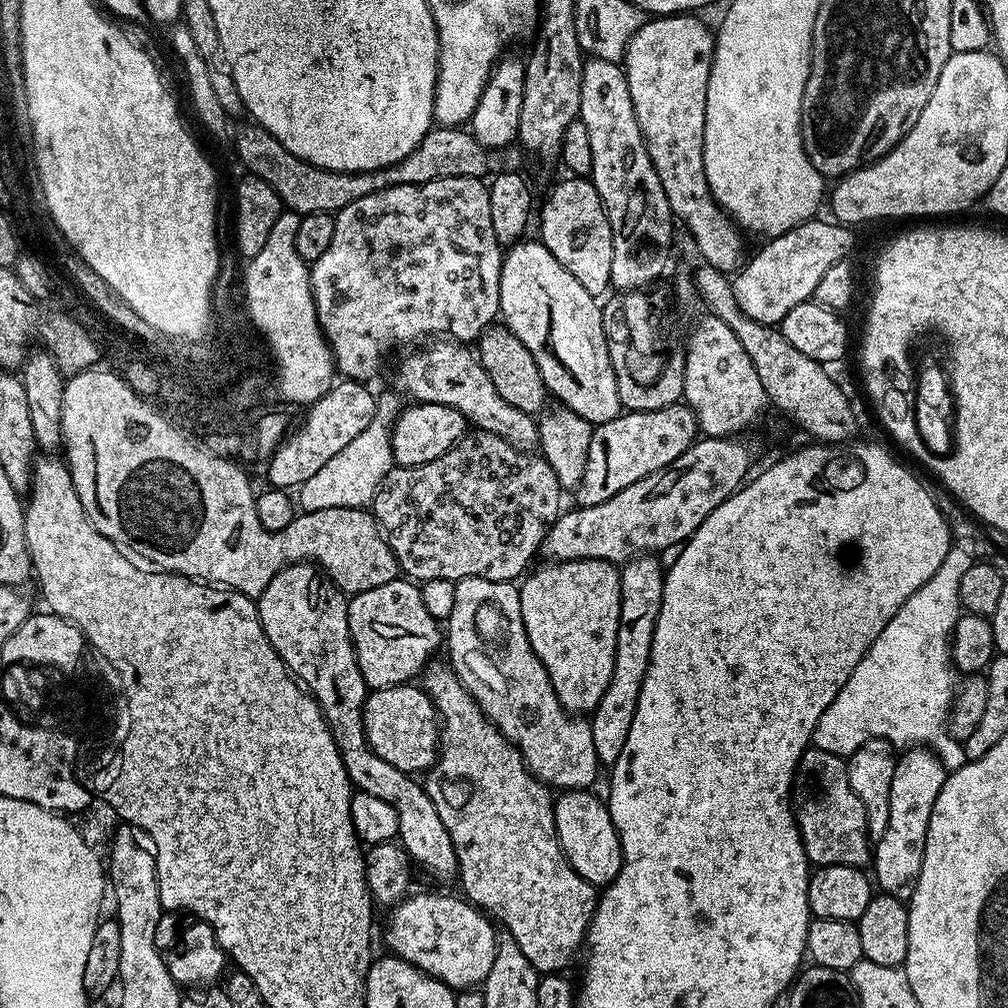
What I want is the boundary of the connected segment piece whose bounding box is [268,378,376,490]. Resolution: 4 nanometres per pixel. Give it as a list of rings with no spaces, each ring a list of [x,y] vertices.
[[[343,379],[309,405],[304,422],[271,455],[268,484],[273,489],[292,490],[309,481],[334,455],[375,423],[376,400],[361,381]]]

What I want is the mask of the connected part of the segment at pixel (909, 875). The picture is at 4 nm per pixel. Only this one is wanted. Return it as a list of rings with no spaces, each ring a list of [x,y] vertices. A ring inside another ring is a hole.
[[[912,746],[897,759],[894,782],[890,782],[890,818],[886,822],[886,830],[875,841],[874,855],[870,860],[875,887],[883,895],[905,902],[912,899],[912,891],[918,886],[918,878],[922,874],[930,814],[934,810],[934,802],[938,802],[945,779],[944,764],[931,748]]]

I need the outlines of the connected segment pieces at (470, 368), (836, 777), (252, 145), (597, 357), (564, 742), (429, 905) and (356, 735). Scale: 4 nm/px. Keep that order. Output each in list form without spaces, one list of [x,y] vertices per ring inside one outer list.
[[[436,342],[433,344],[436,344],[433,348],[424,348],[421,352],[410,353],[401,362],[400,369],[396,372],[396,384],[406,395],[412,396],[408,398],[421,404],[450,406],[462,413],[469,425],[475,426],[482,432],[498,434],[498,438],[510,442],[516,448],[532,450],[539,445],[540,430],[533,413],[523,412],[514,406],[510,406],[510,402],[506,402],[506,398],[502,398],[502,394],[498,394],[498,389],[494,387],[494,382],[490,382],[490,374],[486,374],[486,370],[480,365],[477,353],[473,349],[472,352],[468,349],[471,347],[465,346],[460,342]]]
[[[809,746],[804,751],[792,777],[792,813],[809,865],[849,864],[863,869],[869,863],[870,837],[866,810],[858,794],[850,790],[848,769],[841,757],[815,746]]]
[[[248,122],[248,125],[236,136],[236,156],[248,167],[247,171],[262,182],[266,182],[278,194],[281,205],[287,211],[298,212],[301,216],[318,214],[319,212],[341,212],[350,202],[358,202],[358,198],[366,198],[366,194],[374,194],[378,190],[386,190],[394,186],[410,186],[434,182],[438,178],[462,178],[463,176],[487,177],[497,172],[518,172],[525,166],[525,153],[519,147],[488,149],[482,146],[471,131],[463,127],[446,128],[433,126],[418,142],[418,146],[406,158],[394,162],[385,168],[373,172],[335,172],[314,166],[286,150],[274,134],[270,134],[259,124]]]
[[[533,238],[521,239],[519,243],[511,245],[503,253],[500,261],[500,315],[503,327],[509,328],[511,332],[518,338],[518,342],[522,342],[522,346],[526,346],[526,350],[530,350],[530,354],[534,354],[534,362],[538,362],[538,374],[542,374],[542,382],[545,388],[553,397],[557,396],[559,403],[565,408],[569,408],[574,414],[578,414],[587,424],[597,425],[610,422],[614,418],[622,415],[622,405],[618,398],[618,382],[614,378],[614,366],[610,362],[610,350],[606,342],[606,330],[604,329],[604,310],[601,301],[597,297],[591,296],[587,290],[582,287],[582,282],[578,282],[578,278],[574,278],[574,274],[570,274],[570,270],[566,270],[566,266],[562,266],[562,262],[558,262],[558,258],[554,258],[554,254],[550,254],[550,250],[539,239]]]
[[[482,578],[455,581],[454,606],[446,619],[446,652],[447,648],[450,667],[464,689],[519,750],[536,779],[556,790],[592,786],[596,768],[601,767],[594,750],[592,725],[583,715],[570,715],[558,702],[546,666],[526,638],[520,591],[515,583]]]
[[[440,892],[405,896],[391,909],[384,940],[391,955],[410,962],[448,988],[472,990],[483,985],[486,974],[490,974],[490,966],[494,966],[498,932],[481,909],[457,896],[443,896]]]
[[[311,563],[290,564],[287,568],[282,568],[277,576],[270,578],[270,586],[266,586],[266,590],[262,590],[258,597],[260,625],[280,656],[280,661],[288,667],[289,672],[307,689],[320,707],[320,713],[324,715],[324,721],[332,732],[353,789],[374,794],[374,798],[382,798],[382,802],[390,802],[390,806],[394,806],[398,814],[398,843],[408,853],[413,865],[421,864],[426,871],[433,872],[444,880],[450,879],[451,876],[453,879],[458,872],[454,842],[450,842],[450,834],[446,834],[442,817],[438,814],[434,802],[430,802],[430,794],[424,789],[423,783],[409,773],[400,772],[390,766],[390,762],[378,758],[376,751],[368,747],[368,739],[364,734],[364,699],[368,697],[370,689],[356,661],[356,651],[352,648],[348,601],[349,597],[331,580],[321,575]]]

